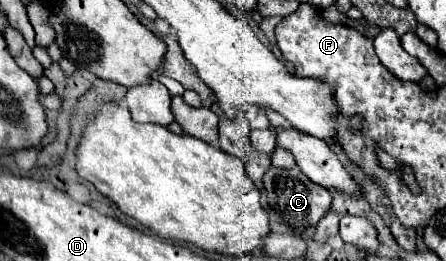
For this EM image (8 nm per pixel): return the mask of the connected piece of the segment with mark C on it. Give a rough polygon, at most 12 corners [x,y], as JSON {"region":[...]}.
{"region":[[299,168],[263,176],[269,208],[295,234],[331,210]]}

